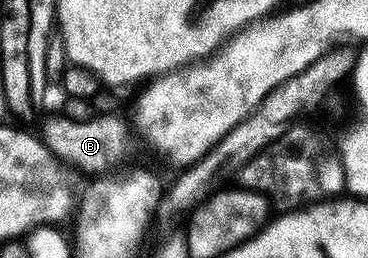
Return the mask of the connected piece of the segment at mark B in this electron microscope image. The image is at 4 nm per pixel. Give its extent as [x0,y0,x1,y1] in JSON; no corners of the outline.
[39,113,133,177]

